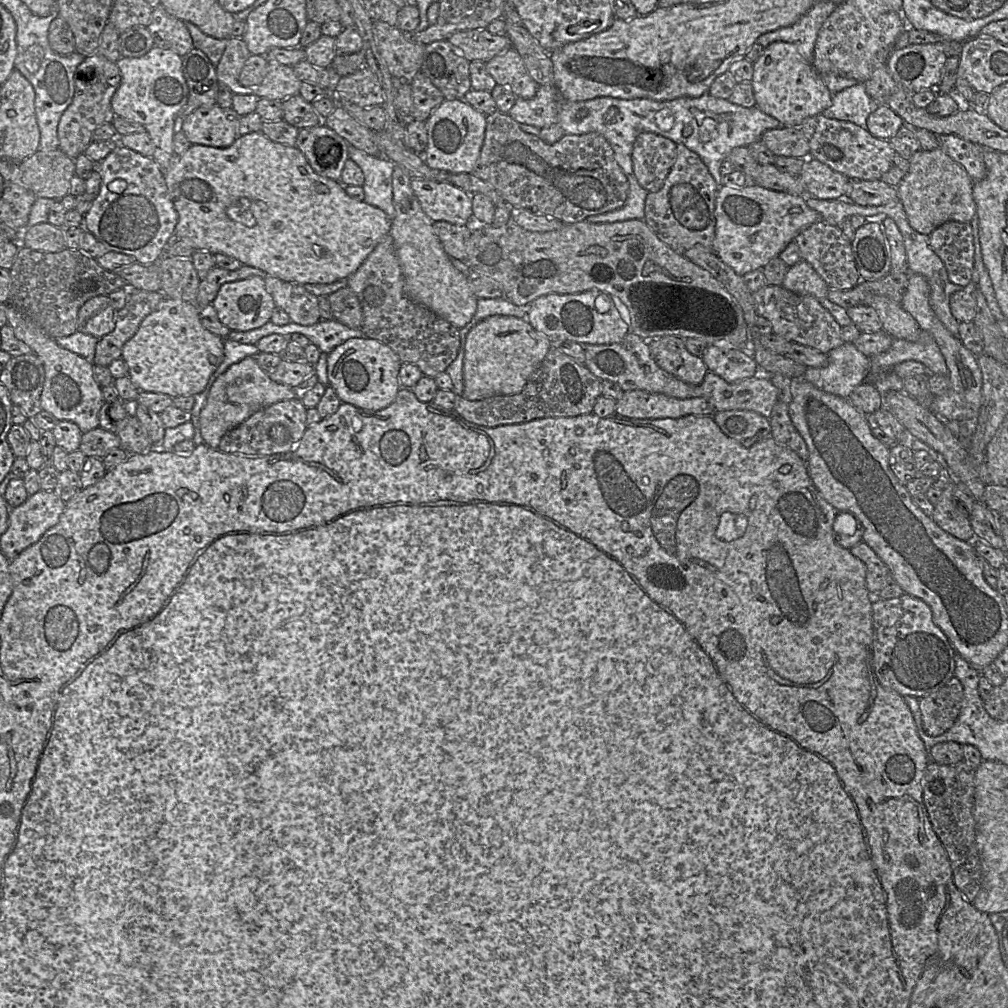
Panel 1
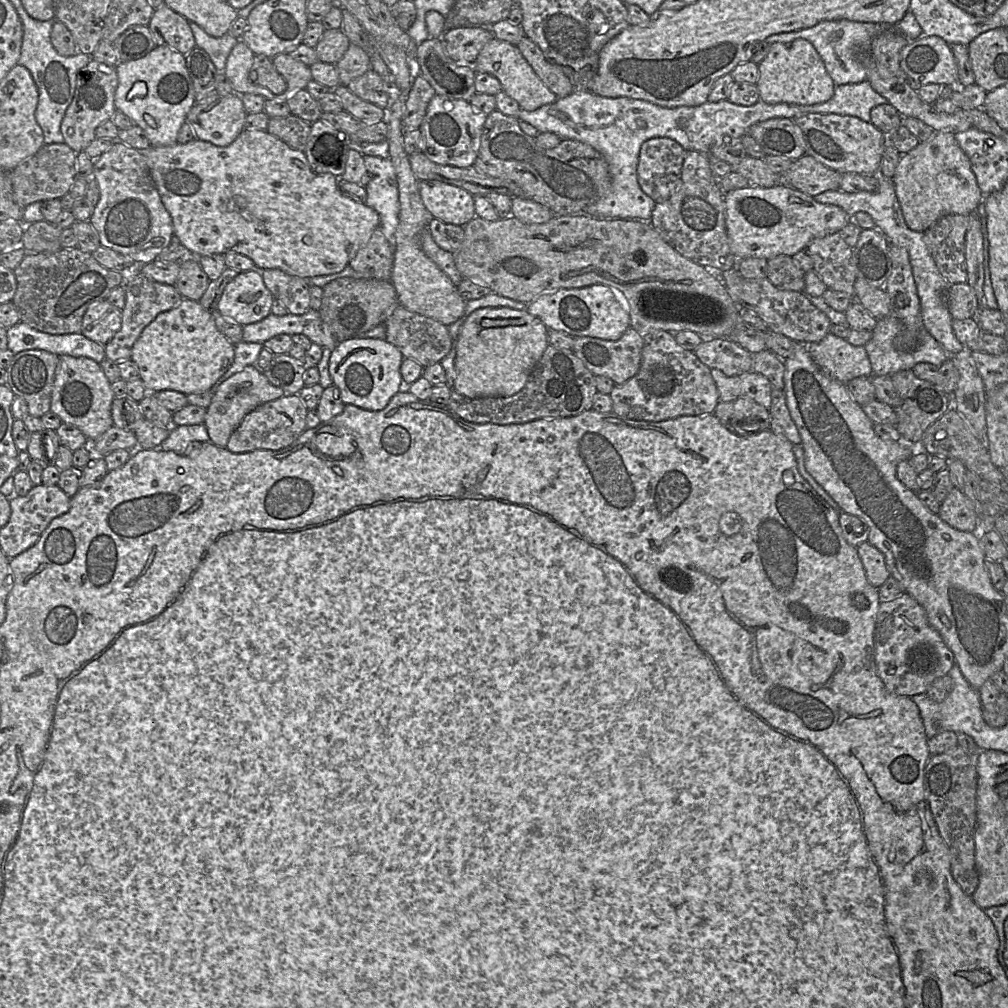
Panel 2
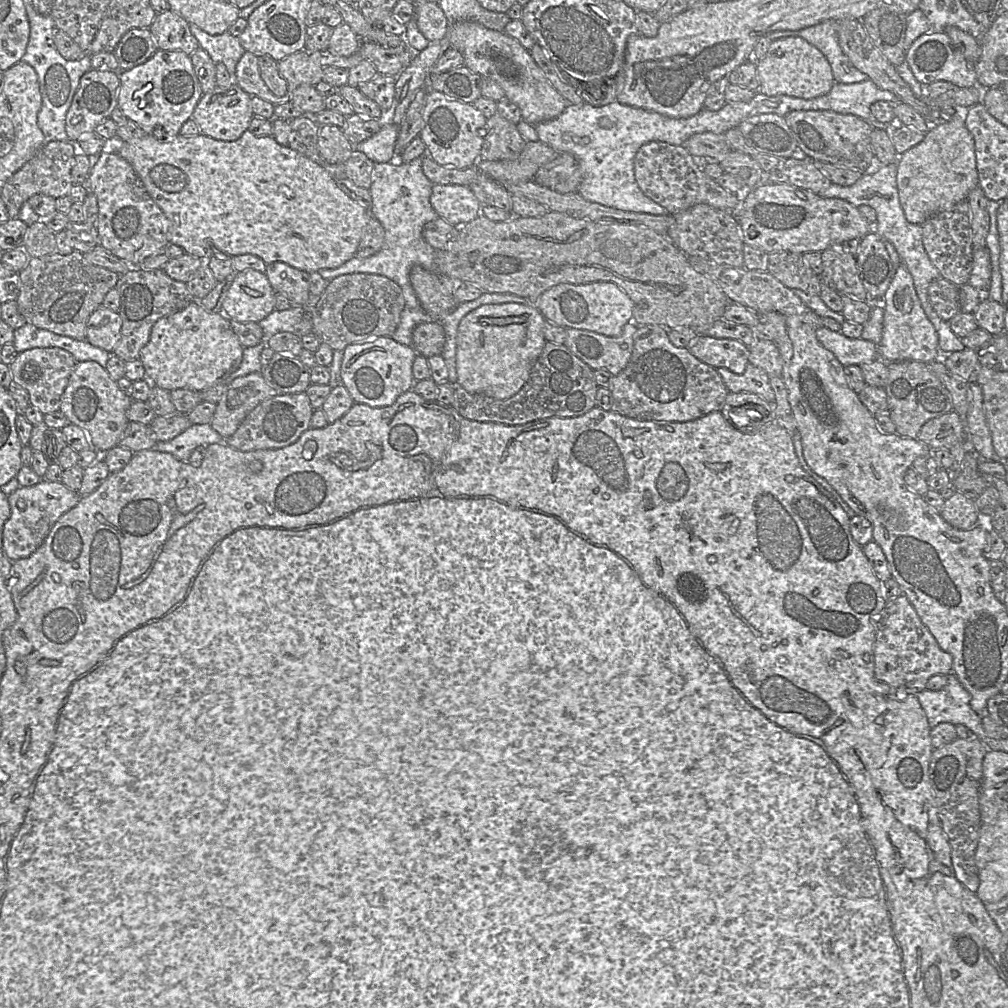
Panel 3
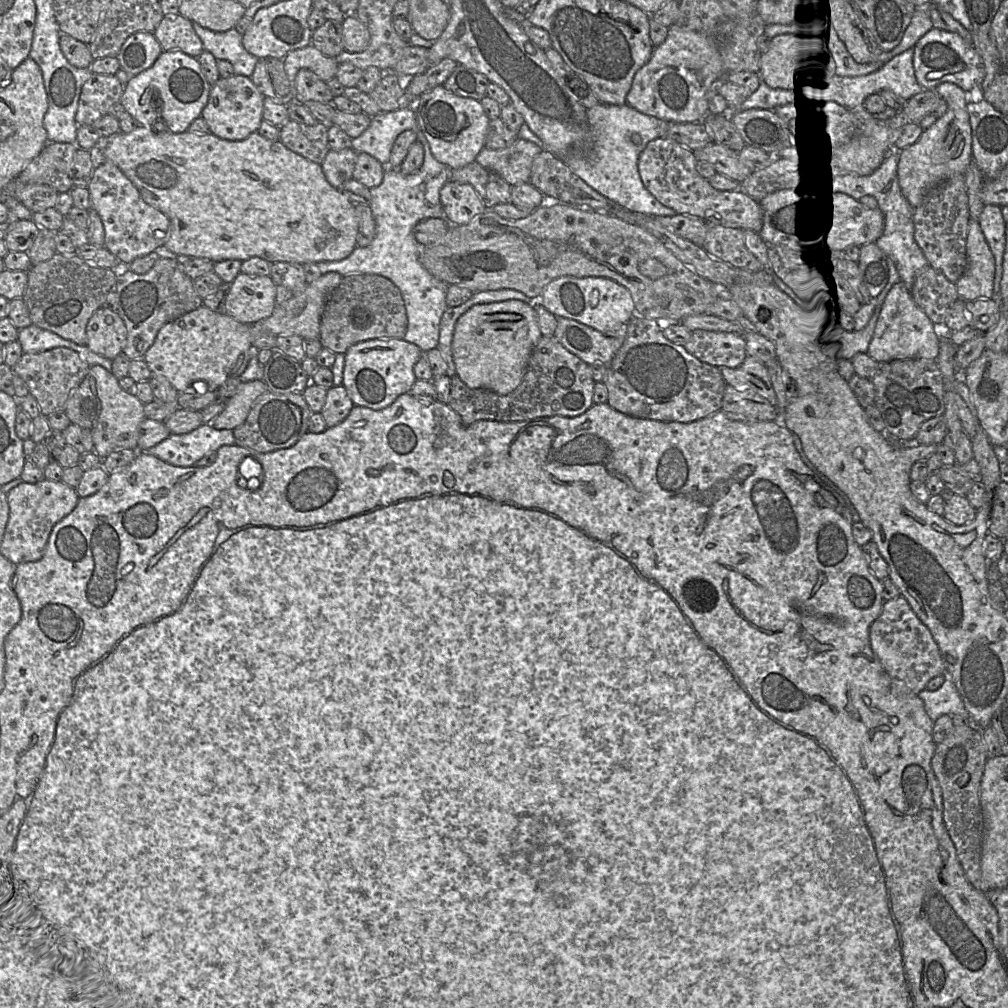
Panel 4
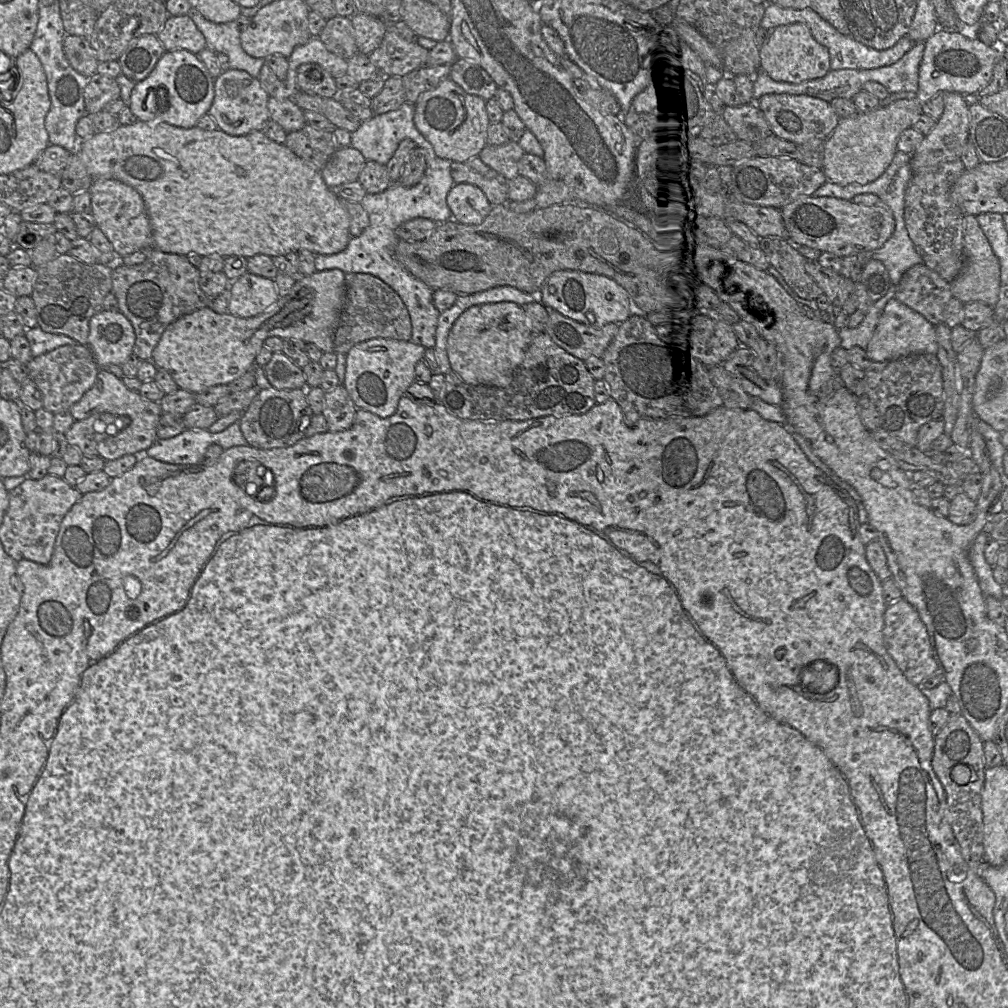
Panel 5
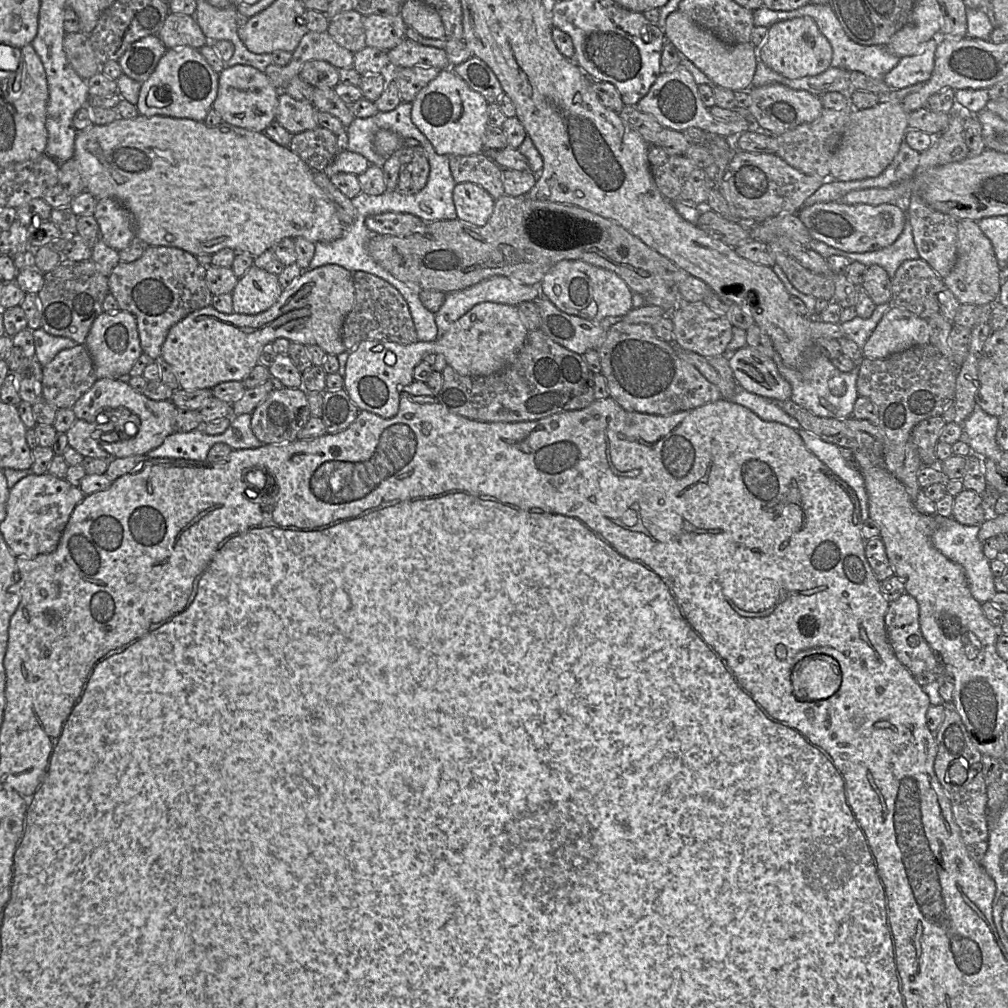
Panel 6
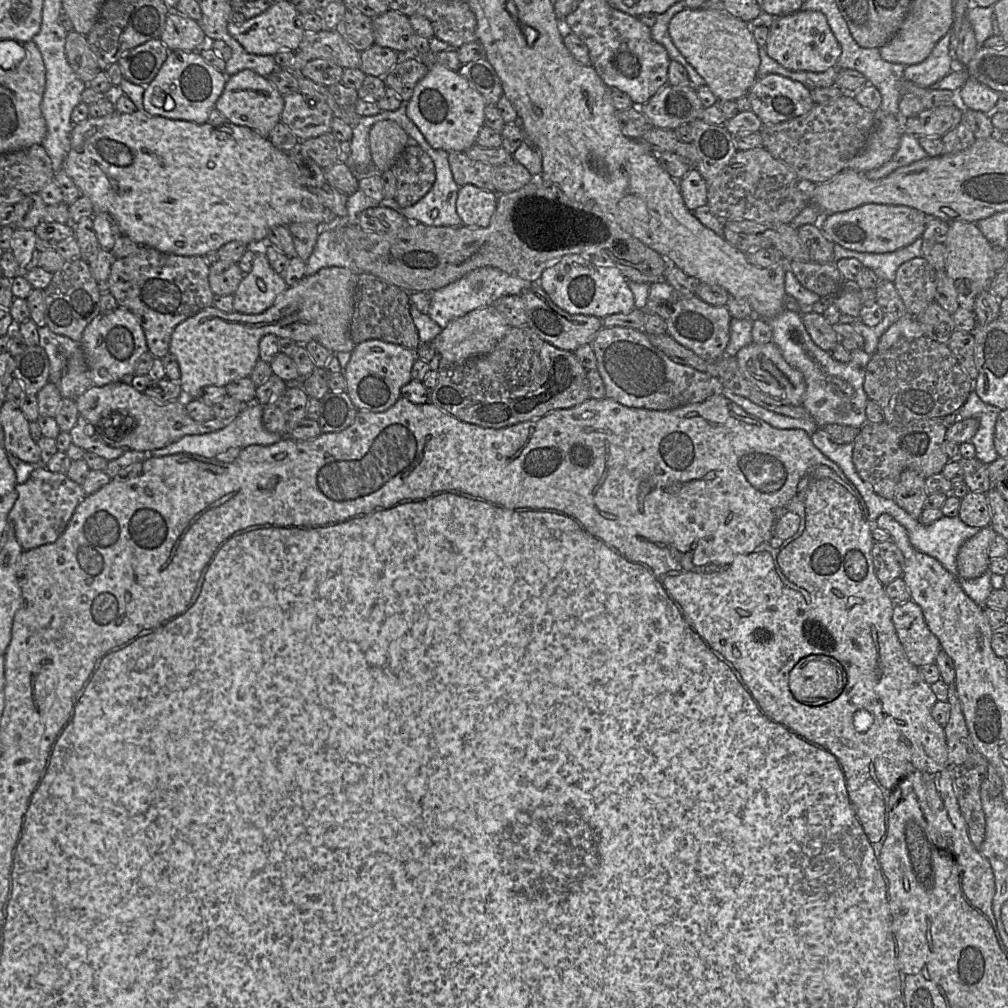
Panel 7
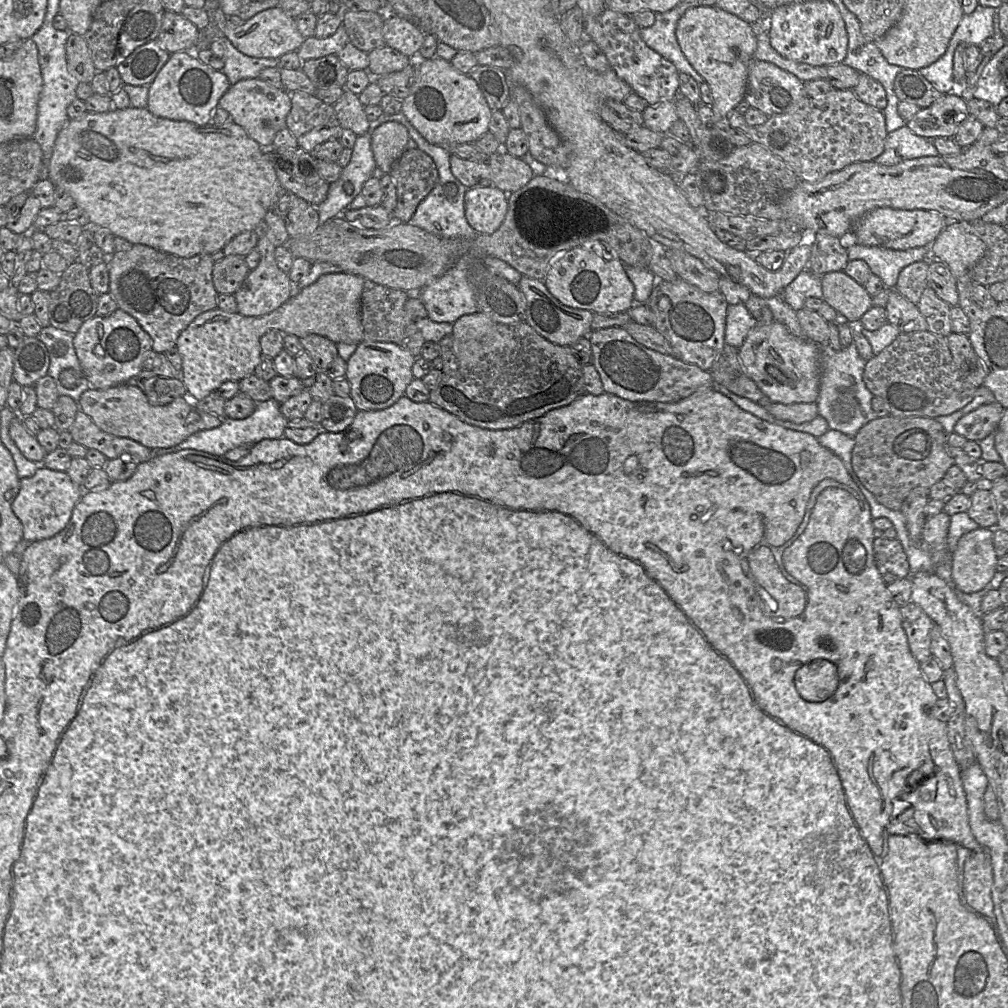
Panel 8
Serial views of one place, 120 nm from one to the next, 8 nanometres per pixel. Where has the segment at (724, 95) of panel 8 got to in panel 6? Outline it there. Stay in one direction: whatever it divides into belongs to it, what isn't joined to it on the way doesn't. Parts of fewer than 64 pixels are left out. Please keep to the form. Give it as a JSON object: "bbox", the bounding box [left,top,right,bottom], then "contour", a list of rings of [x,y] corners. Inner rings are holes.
{"bbox":[665,10,757,91],"contour":[[[679,10],[668,15],[665,37],[667,41],[670,41],[678,51],[698,67],[715,86],[722,86],[733,91],[749,90],[752,86],[757,62],[755,47],[751,42],[735,45],[726,44]]]}

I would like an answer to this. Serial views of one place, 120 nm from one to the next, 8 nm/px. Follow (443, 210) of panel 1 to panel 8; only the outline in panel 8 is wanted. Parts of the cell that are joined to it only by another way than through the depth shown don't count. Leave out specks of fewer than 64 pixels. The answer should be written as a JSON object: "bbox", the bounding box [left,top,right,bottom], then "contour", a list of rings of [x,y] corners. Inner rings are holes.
{"bbox":[464,186,508,234],"contour":[[[492,186],[473,187],[464,196],[465,217],[478,234],[492,234],[502,224],[508,209],[508,194]]]}

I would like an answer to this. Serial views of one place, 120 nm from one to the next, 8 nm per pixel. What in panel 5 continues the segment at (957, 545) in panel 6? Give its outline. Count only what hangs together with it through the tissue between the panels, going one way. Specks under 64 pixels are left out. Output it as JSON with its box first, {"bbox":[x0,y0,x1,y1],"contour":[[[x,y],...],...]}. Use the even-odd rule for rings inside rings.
{"bbox":[968,532,1004,600],"contour":[[[980,532],[970,546],[968,556],[982,593],[985,596],[993,596],[1001,600],[1004,597],[1002,586],[994,579],[993,566],[987,563],[984,555],[985,546],[989,538],[987,532]]]}

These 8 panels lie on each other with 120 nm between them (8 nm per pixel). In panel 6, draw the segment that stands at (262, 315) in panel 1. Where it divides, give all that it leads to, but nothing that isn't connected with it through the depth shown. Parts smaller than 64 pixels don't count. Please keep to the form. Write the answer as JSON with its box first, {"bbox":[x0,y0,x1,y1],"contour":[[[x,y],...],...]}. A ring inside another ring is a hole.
{"bbox":[231,265,282,315],"contour":[[[252,265],[231,293],[233,310],[246,315],[264,312],[275,304],[282,290],[278,276]]]}

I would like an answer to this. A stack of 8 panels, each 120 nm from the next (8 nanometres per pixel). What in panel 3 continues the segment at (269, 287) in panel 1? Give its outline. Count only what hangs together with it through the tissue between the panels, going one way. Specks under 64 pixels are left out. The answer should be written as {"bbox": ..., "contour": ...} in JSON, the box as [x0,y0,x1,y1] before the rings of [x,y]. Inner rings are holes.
{"bbox":[265,262,311,307],"contour":[[[283,262],[267,264],[265,274],[273,288],[278,294],[283,294],[291,302],[291,307],[307,307],[311,302],[309,288],[309,273],[289,266]]]}

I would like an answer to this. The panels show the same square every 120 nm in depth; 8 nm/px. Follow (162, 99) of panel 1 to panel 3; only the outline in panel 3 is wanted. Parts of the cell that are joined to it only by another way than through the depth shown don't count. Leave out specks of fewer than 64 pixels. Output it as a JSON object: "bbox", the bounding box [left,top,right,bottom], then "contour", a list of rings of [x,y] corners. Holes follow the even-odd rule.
{"bbox":[117,49,203,142],"contour":[[[158,49],[145,63],[127,71],[119,71],[119,79],[117,103],[122,113],[146,134],[151,135],[156,126],[162,126],[165,142],[180,135],[182,125],[191,119],[203,94],[190,56],[182,51]],[[146,85],[152,86],[148,93],[148,103],[141,102],[142,97],[147,95]]]}

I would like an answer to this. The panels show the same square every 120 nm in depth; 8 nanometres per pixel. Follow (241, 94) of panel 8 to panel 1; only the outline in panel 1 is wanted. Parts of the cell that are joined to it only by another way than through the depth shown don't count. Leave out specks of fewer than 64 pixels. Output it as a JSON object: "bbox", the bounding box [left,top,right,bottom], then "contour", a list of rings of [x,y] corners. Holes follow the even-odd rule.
{"bbox":[180,104,241,148],"contour":[[[217,104],[200,107],[185,117],[180,130],[191,144],[227,148],[238,135],[241,116],[231,108],[221,108]]]}

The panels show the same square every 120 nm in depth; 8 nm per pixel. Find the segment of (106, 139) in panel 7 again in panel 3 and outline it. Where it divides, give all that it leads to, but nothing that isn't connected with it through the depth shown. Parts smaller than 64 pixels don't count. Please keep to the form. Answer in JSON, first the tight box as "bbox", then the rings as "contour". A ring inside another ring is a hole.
{"bbox":[118,129,370,273],"contour":[[[248,129],[235,141],[216,140],[198,134],[194,136],[178,135],[172,141],[160,142],[146,134],[140,139],[121,143],[118,153],[132,166],[142,180],[147,192],[161,208],[169,220],[169,243],[180,246],[186,254],[209,260],[214,254],[229,256],[252,254],[266,264],[283,262],[301,271],[312,273],[321,269],[335,269],[350,260],[358,248],[363,228],[368,223],[370,212],[347,196],[338,186],[338,182],[318,163],[291,148],[280,145],[273,136],[255,136]]]}

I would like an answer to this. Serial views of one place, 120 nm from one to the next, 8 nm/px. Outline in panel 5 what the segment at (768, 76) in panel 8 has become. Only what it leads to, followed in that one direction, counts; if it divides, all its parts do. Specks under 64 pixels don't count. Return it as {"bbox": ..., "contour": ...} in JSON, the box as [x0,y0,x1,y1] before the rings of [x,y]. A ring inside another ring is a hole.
{"bbox":[756,94,840,145],"contour":[[[765,94],[756,100],[772,132],[796,145],[812,139],[827,140],[839,123],[840,117],[829,102],[809,95]]]}

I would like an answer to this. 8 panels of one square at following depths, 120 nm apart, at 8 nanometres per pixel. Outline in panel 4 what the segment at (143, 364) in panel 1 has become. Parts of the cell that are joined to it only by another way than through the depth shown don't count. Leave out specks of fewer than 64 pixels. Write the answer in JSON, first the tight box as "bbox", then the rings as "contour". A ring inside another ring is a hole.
{"bbox":[144,305,255,393],"contour":[[[202,305],[165,324],[146,352],[144,361],[152,376],[166,378],[179,393],[217,391],[227,380],[239,378],[248,366],[255,350],[250,325]]]}

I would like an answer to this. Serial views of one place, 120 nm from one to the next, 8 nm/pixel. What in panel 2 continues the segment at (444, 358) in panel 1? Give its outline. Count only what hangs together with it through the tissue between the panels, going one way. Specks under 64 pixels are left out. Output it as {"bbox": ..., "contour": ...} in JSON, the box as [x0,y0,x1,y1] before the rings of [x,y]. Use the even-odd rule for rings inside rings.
{"bbox":[349,226,452,367],"contour":[[[379,226],[367,244],[350,261],[349,266],[362,274],[362,279],[390,281],[393,263],[393,246],[385,238]],[[398,304],[384,322],[386,341],[394,345],[404,356],[428,367],[440,361],[450,352],[452,338],[448,327],[432,318],[411,312]]]}

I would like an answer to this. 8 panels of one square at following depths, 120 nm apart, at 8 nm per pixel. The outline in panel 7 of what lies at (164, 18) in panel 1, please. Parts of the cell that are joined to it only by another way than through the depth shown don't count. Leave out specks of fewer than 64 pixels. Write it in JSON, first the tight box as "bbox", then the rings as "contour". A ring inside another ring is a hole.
{"bbox":[159,10,206,51],"contour":[[[171,10],[159,37],[172,50],[199,51],[206,45],[206,35],[200,23],[188,16]]]}

